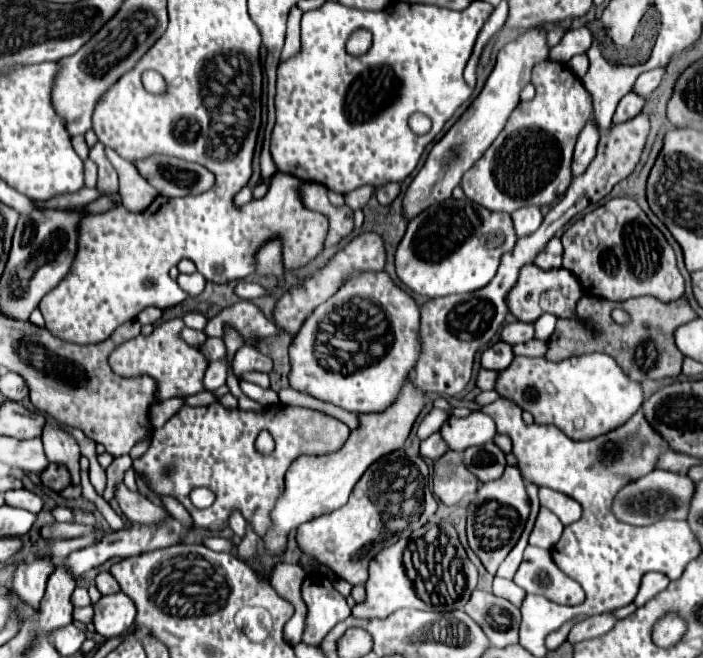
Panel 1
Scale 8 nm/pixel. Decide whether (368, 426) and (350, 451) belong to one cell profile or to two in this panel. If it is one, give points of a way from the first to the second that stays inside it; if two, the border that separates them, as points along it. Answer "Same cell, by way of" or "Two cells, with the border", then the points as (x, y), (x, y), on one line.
Same cell, by way of (359, 439)

